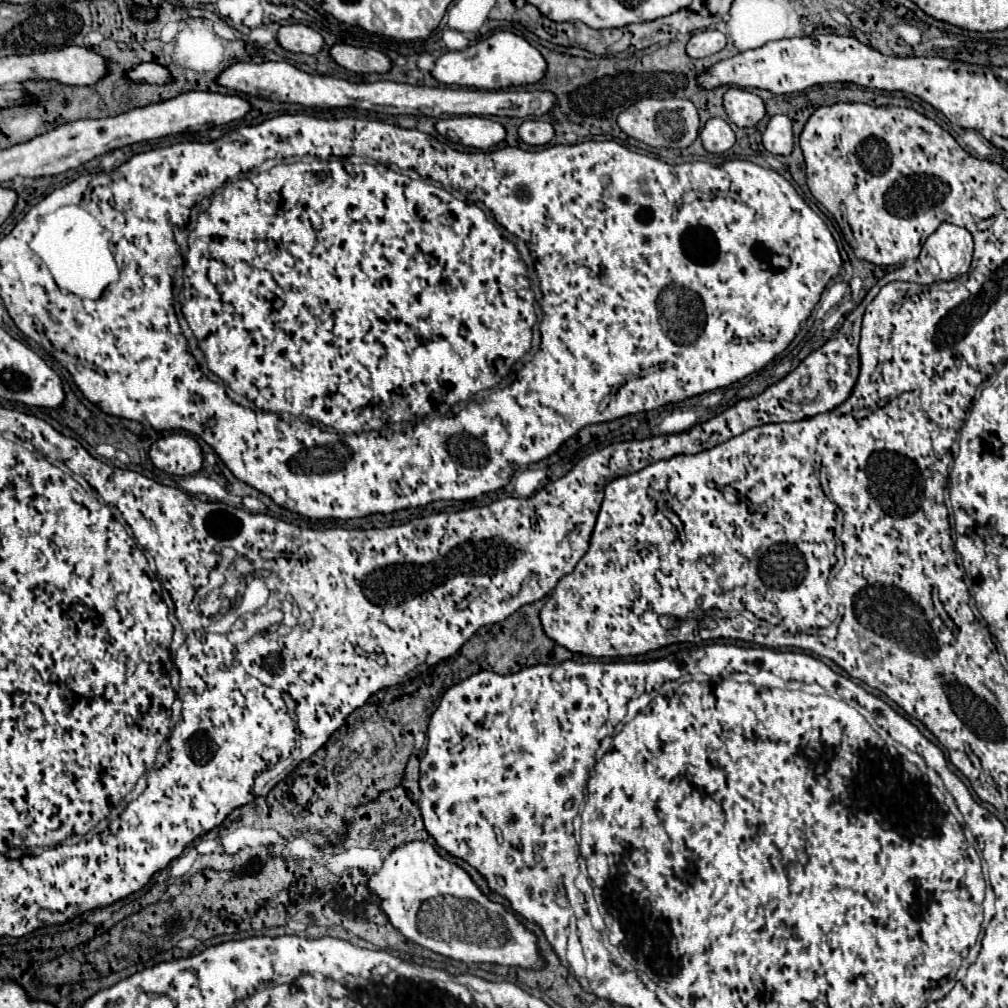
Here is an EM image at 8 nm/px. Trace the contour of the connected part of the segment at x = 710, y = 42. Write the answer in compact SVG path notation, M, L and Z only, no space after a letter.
M706 29L706 31L700 31L690 37L686 51L690 57L702 59L702 57L710 57L710 55L718 53L720 49L724 49L724 45L726 45L724 33L720 33L716 29Z

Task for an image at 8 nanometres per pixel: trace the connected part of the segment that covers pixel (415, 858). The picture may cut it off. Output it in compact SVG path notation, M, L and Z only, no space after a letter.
M410 841L402 847L396 847L382 867L372 875L368 887L382 899L382 909L388 915L390 923L410 941L446 955L462 963L498 963L508 967L522 969L544 969L546 961L540 957L538 937L524 927L524 923L508 913L502 903L490 901L488 895L474 883L474 879L456 863L444 859L434 845L426 841Z

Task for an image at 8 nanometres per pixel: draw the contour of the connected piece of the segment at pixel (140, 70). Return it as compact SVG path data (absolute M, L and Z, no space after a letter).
M140 63L130 71L132 81L146 81L146 83L166 83L170 81L170 73L166 67L158 63Z

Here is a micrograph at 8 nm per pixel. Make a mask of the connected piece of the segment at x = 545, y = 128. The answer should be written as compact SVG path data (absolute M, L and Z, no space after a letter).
M524 121L518 129L518 135L528 145L546 145L554 139L554 127L546 121Z

